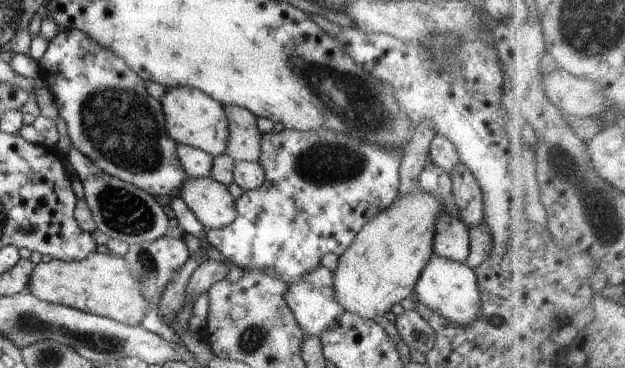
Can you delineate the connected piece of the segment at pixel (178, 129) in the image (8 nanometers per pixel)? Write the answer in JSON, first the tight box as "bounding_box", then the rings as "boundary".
{"bounding_box":[160,86,229,156],"boundary":[[[185,86],[169,88],[160,98],[167,134],[178,145],[189,145],[203,150],[211,156],[226,152],[229,136],[229,121],[225,116],[225,108],[212,96],[195,88]]]}

